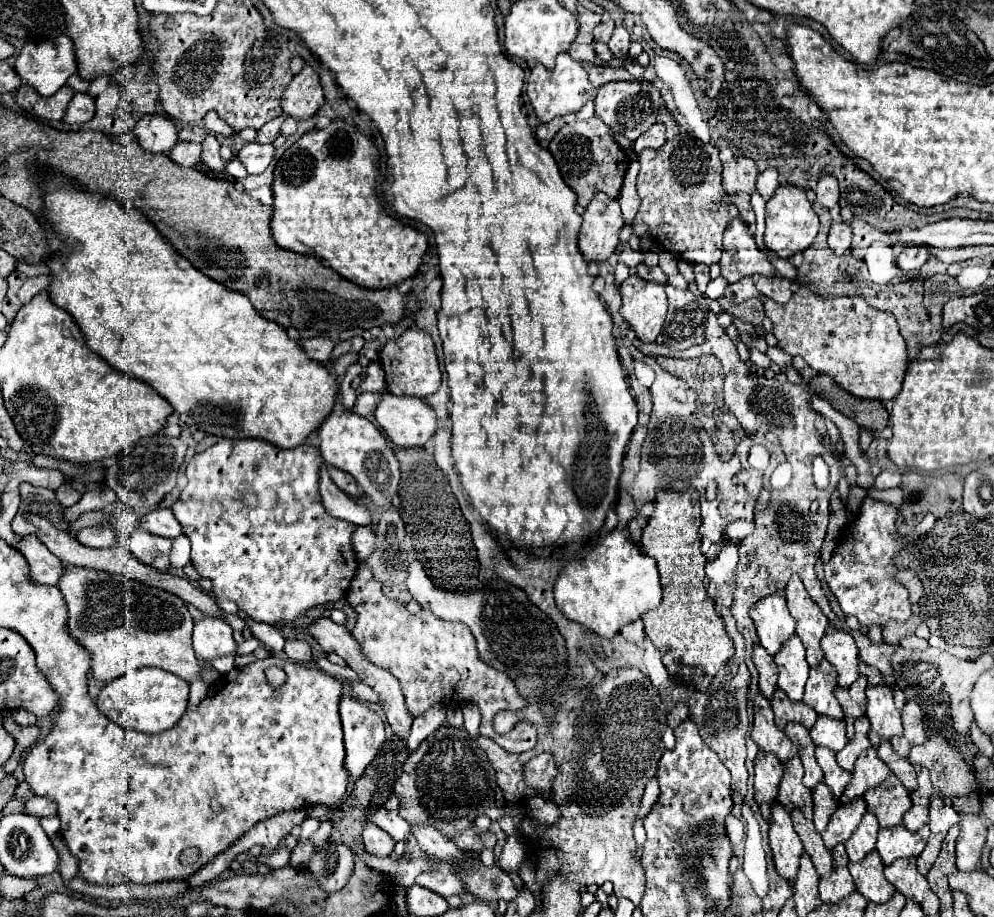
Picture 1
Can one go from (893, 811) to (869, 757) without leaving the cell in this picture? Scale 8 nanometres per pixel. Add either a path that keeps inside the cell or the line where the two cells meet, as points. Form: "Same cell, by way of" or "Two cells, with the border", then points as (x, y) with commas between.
Two cells, with the border (863, 797), (867, 790), (886, 781), (887, 776), (892, 773)

